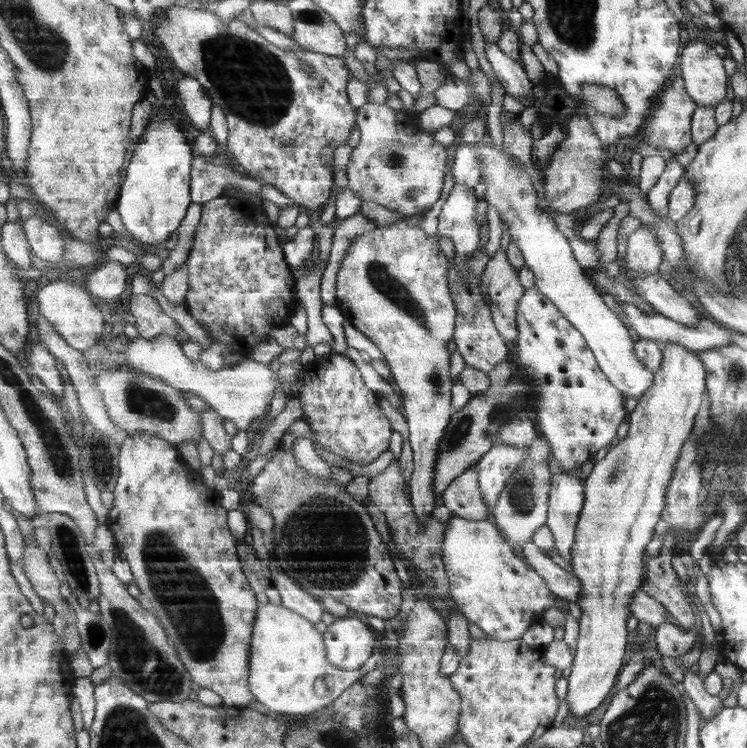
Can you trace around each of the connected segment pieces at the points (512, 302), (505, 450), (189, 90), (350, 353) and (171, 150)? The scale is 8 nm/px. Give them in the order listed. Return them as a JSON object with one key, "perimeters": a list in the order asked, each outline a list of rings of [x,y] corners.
{"perimeters":[[[[499,249],[490,258],[481,275],[481,284],[483,293],[491,304],[493,320],[500,330],[501,338],[515,342],[517,337],[515,313],[524,288],[517,280],[518,270],[509,266],[505,251]]],[[[496,441],[492,449],[476,464],[480,473],[481,491],[491,510],[499,502],[505,489],[505,480],[511,472],[523,462],[527,455],[527,446],[521,448]]],[[[185,75],[177,83],[177,93],[182,102],[183,110],[193,126],[201,131],[209,128],[211,108],[215,102],[199,80]]],[[[350,347],[347,348],[347,354],[345,355],[353,359],[355,366],[357,366],[359,372],[361,372],[361,378],[363,378],[363,382],[365,382],[367,388],[371,388],[371,391],[377,393],[380,397],[383,396],[388,399],[390,404],[396,409],[404,405],[404,403],[401,404],[401,400],[399,400],[395,388],[389,384],[389,380],[383,378],[383,376],[375,370],[372,363],[365,362],[365,360],[361,358],[361,354]]],[[[155,106],[153,111],[141,138],[143,142],[129,164],[129,176],[121,187],[116,208],[125,230],[141,246],[169,241],[182,226],[192,204],[192,145],[188,144],[171,114],[164,108],[163,111],[155,111]]]]}

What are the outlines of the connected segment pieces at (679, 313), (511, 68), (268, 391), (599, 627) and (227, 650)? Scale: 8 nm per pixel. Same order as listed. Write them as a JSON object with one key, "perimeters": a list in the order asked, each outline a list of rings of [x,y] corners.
{"perimeters":[[[[657,274],[637,278],[631,282],[631,285],[634,294],[638,294],[646,303],[649,303],[655,313],[687,326],[699,322],[697,310]]],[[[485,43],[485,53],[506,94],[514,99],[524,98],[532,90],[533,84],[527,79],[522,64],[509,58],[498,43]]],[[[167,334],[157,336],[154,340],[146,340],[139,336],[129,340],[127,350],[124,352],[125,365],[137,373],[145,373],[151,377],[161,378],[169,386],[179,391],[199,396],[207,405],[215,409],[222,417],[232,420],[239,429],[251,431],[252,423],[265,417],[277,388],[283,386],[277,369],[262,362],[245,358],[235,366],[224,369],[211,370],[200,360],[191,360],[183,351],[182,344],[177,344]]],[[[673,343],[663,344],[660,367],[654,372],[651,386],[636,399],[635,408],[627,413],[626,435],[610,444],[603,458],[594,461],[582,483],[582,509],[576,520],[574,541],[570,548],[572,573],[580,582],[576,603],[581,612],[572,665],[565,673],[567,687],[564,699],[571,717],[581,718],[590,714],[603,703],[613,684],[616,684],[628,648],[625,629],[625,620],[630,616],[628,602],[642,583],[645,546],[651,540],[656,522],[660,519],[665,487],[669,485],[679,450],[692,431],[695,415],[706,390],[704,376],[704,366],[695,352]]],[[[128,435],[120,446],[120,477],[113,493],[115,499],[107,517],[107,527],[132,566],[134,583],[151,600],[159,622],[165,627],[194,683],[219,694],[224,705],[247,708],[257,701],[249,684],[257,598],[241,570],[241,560],[237,556],[239,542],[227,526],[227,516],[215,518],[219,512],[207,502],[209,490],[197,476],[191,476],[189,466],[185,466],[177,449],[168,440],[155,435]]]]}

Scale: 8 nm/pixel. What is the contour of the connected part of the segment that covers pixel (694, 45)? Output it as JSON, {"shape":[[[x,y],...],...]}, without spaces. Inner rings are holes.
{"shape":[[[694,38],[686,43],[685,48],[680,49],[676,69],[682,76],[685,92],[696,105],[714,107],[725,99],[728,78],[723,69],[722,58],[700,39]]]}

